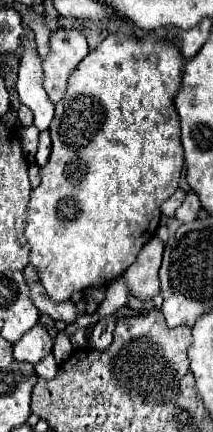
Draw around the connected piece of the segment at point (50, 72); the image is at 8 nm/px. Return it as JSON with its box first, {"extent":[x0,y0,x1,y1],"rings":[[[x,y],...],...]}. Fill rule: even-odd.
{"extent":[43,29,89,103],"rings":[[[57,29],[51,33],[51,53],[43,61],[47,95],[51,103],[59,103],[65,97],[65,85],[79,61],[87,57],[89,47],[85,37],[77,29]]]}

